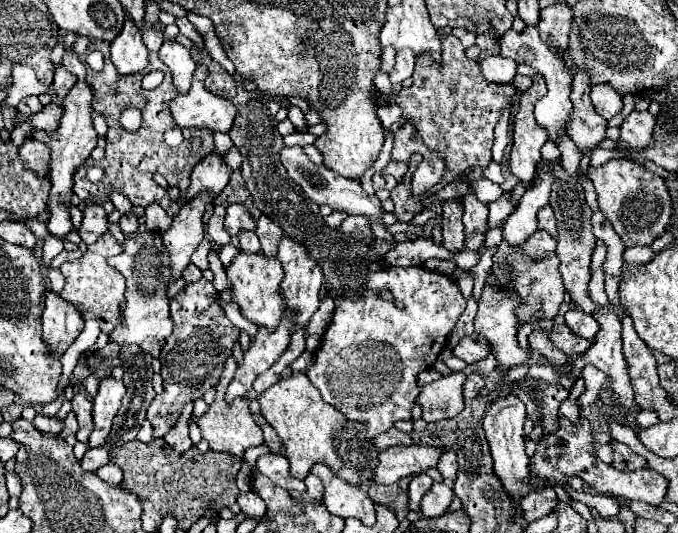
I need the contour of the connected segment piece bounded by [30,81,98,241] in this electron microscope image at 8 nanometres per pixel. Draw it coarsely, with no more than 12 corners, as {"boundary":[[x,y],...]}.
{"boundary":[[78,81],[52,133],[48,233],[72,231],[74,173],[96,147],[92,89]]}

